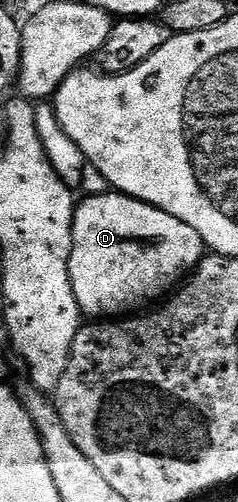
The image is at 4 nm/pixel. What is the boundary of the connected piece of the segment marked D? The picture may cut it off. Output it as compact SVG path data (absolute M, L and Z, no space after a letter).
M106 190L103 196L90 196L87 200L77 201L72 230L70 277L72 290L76 294L76 302L83 317L122 318L165 297L183 277L193 272L202 261L203 255L202 238L200 234L196 234L196 230L192 230L192 226L188 226L188 222L180 222L180 218L156 206L145 204L143 200L123 196L117 190Z

